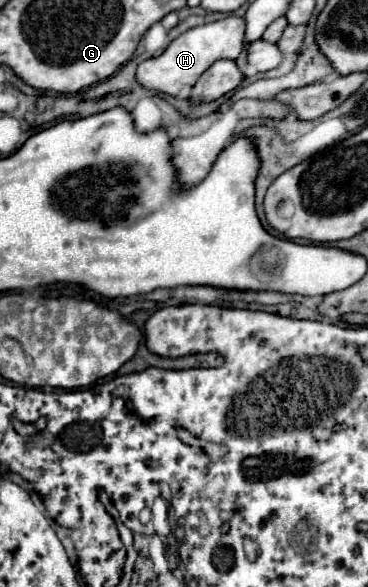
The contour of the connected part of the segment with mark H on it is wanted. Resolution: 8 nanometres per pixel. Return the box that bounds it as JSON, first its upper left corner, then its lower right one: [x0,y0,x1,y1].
[137,17,245,95]

